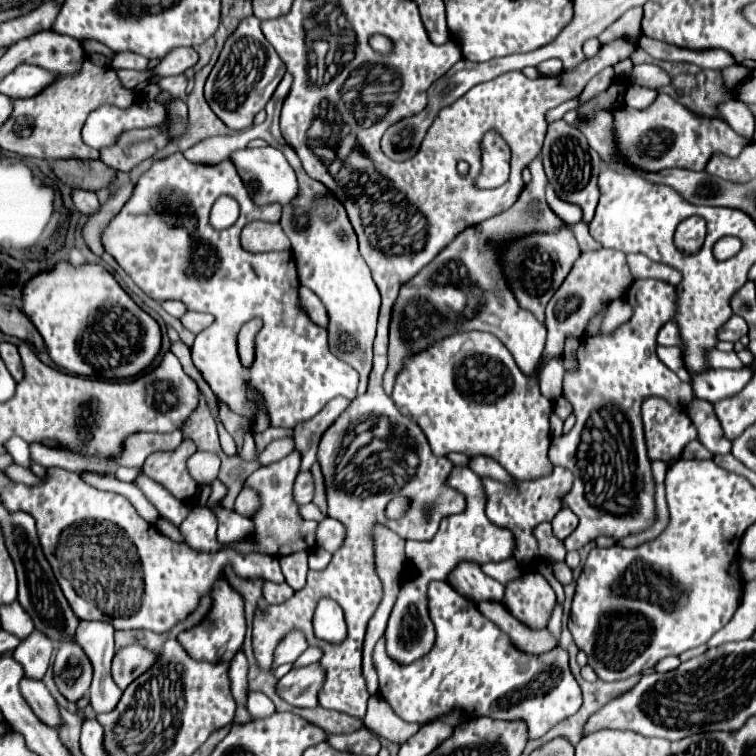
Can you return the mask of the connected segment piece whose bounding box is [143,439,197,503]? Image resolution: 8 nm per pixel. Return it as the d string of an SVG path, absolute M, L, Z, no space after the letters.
M185 439L181 443L181 447L177 447L177 451L153 453L145 461L143 473L147 477L159 481L161 485L165 485L165 489L169 493L173 493L177 499L191 503L195 489L197 489L197 481L189 475L189 471L185 467L185 459L189 455L193 455L195 449L197 449L195 443L191 439Z

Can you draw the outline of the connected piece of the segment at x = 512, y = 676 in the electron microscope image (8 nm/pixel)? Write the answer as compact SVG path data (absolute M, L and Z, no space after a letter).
M433 581L429 583L429 615L435 625L435 645L433 649L423 655L421 659L401 665L399 661L391 659L385 651L385 637L377 641L373 651L373 661L379 673L379 693L385 697L393 711L405 719L405 721L417 721L427 723L435 719L437 715L443 715L455 707L463 709L469 717L477 715L495 715L495 719L523 719L529 727L529 739L543 737L555 723L563 721L565 717L571 717L581 707L581 693L579 685L575 683L575 677L569 671L567 653L557 647L543 655L537 655L539 659L533 659L533 655L521 653L513 647L509 637L487 617L481 615L477 609L477 603L465 599L459 595L447 581Z

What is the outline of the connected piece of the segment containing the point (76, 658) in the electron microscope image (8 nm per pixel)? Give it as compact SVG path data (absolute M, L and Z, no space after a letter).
M59 647L53 663L53 679L67 701L79 701L87 693L91 677L93 667L81 647Z

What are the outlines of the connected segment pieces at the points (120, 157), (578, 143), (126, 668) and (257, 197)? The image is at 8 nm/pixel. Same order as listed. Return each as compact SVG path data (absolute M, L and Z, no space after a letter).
M165 125L151 129L133 129L121 135L113 147L101 151L101 161L117 171L129 173L143 159L153 157L155 151L163 149L169 139L169 129L165 129Z
M563 119L553 121L549 125L545 143L543 143L543 151L541 151L541 159L545 165L545 173L549 183L553 185L555 193L569 203L575 203L583 209L583 221L589 223L593 219L597 201L599 201L599 171L601 171L601 159L597 155L595 149L589 147L585 135L577 129L577 125L569 125Z
M139 643L123 647L113 655L113 681L117 683L119 689L127 689L129 683L133 683L139 675L149 671L149 667L155 665L159 659L159 651L151 651L147 647L141 647Z
M263 147L263 149L243 149L231 155L235 167L239 169L239 175L253 199L255 205L289 205L297 197L297 175L285 155L281 155L279 149L275 147Z

